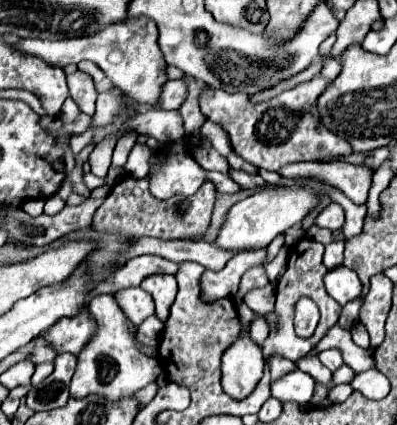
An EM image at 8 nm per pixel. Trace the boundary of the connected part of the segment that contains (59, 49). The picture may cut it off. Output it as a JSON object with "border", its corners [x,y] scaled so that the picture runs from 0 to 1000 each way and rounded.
{"border":[[[330,40],[264,68],[194,92],[154,92],[154,96],[108,96],[108,92],[53,92],[48,115],[63,125],[83,125],[103,134],[113,148],[134,158],[164,158],[169,148],[234,144],[275,191],[300,205],[315,224],[335,228],[350,247],[395,252],[395,228],[406,224],[406,200],[421,191],[421,148],[395,106],[395,59],[370,40]]]}

